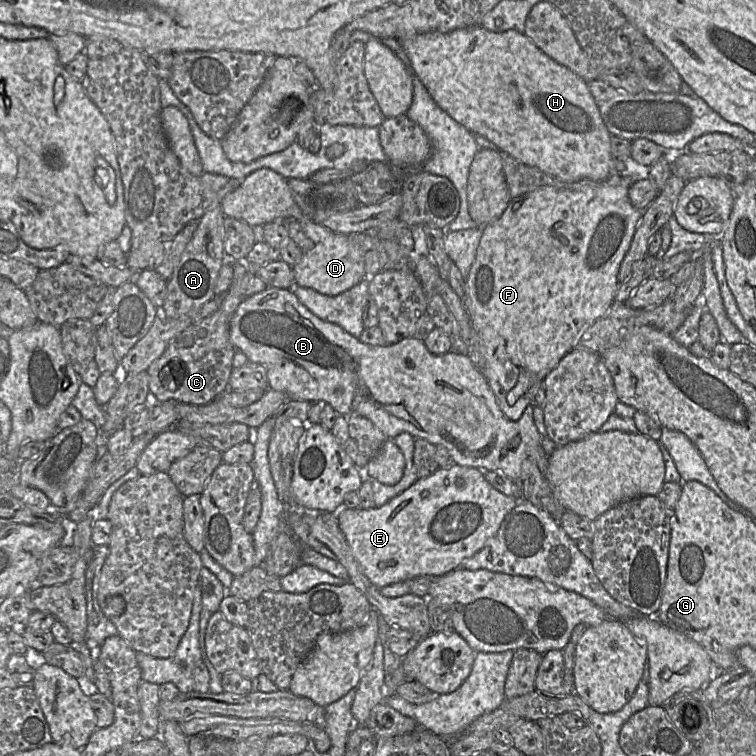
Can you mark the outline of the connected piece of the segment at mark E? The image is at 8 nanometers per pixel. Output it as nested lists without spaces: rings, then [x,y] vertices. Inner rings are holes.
[[[452,463],[450,466],[439,467],[433,474],[426,478],[417,479],[408,489],[401,494],[395,496],[381,507],[373,507],[370,509],[362,509],[361,507],[349,509],[341,508],[337,511],[337,519],[339,527],[345,536],[345,539],[351,549],[352,555],[357,561],[361,571],[369,579],[369,581],[378,589],[385,586],[403,582],[405,580],[426,576],[438,577],[443,576],[456,568],[460,567],[462,561],[472,557],[475,553],[481,550],[485,542],[494,536],[508,513],[510,513],[518,504],[518,500],[504,495],[496,490],[486,479],[483,470],[474,467],[460,466]]]

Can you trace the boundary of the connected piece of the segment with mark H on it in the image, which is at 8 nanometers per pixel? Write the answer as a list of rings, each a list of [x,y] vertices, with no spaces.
[[[482,25],[456,29],[447,33],[428,32],[415,35],[401,41],[402,47],[409,58],[413,74],[423,83],[436,104],[456,122],[463,125],[472,134],[480,135],[490,142],[503,154],[508,154],[517,161],[539,169],[563,182],[591,180],[601,182],[613,174],[613,156],[611,154],[611,137],[606,128],[595,100],[588,88],[588,83],[577,76],[567,67],[558,64],[541,51],[525,33],[516,30],[493,32]]]

